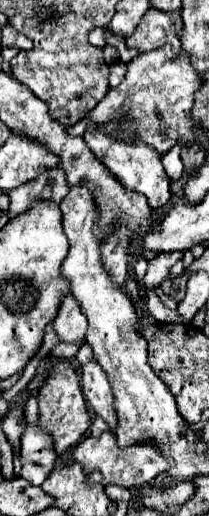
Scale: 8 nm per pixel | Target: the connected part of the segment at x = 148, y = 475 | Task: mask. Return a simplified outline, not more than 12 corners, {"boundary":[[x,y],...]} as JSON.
{"boundary":[[87,436],[73,460],[103,484],[139,488],[169,470],[155,442]]}

